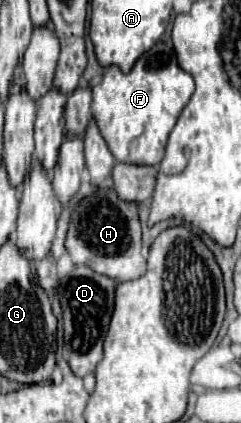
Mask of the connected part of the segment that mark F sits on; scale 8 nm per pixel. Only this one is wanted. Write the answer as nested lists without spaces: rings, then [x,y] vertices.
[[[158,41],[126,75],[116,65],[108,67],[102,81],[92,87],[92,117],[116,161],[158,167],[170,131],[194,93],[194,79],[178,67],[174,47]]]

